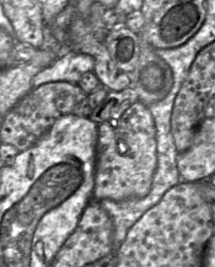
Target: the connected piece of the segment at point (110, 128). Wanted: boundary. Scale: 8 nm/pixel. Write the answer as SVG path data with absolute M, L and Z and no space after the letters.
M136 101L123 112L118 120L101 122L97 130L93 199L122 201L147 196L151 190L157 166L156 128L148 107L141 101Z

